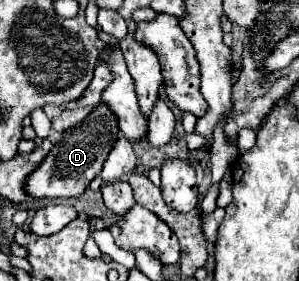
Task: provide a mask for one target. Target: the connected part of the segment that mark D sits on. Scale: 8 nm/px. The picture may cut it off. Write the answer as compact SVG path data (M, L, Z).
M100 103L92 109L92 113L76 127L64 131L62 139L52 147L44 163L28 177L26 191L28 195L42 197L78 197L90 185L90 181L102 171L102 165L116 143L120 127L116 123L116 115L108 111L106 103Z

